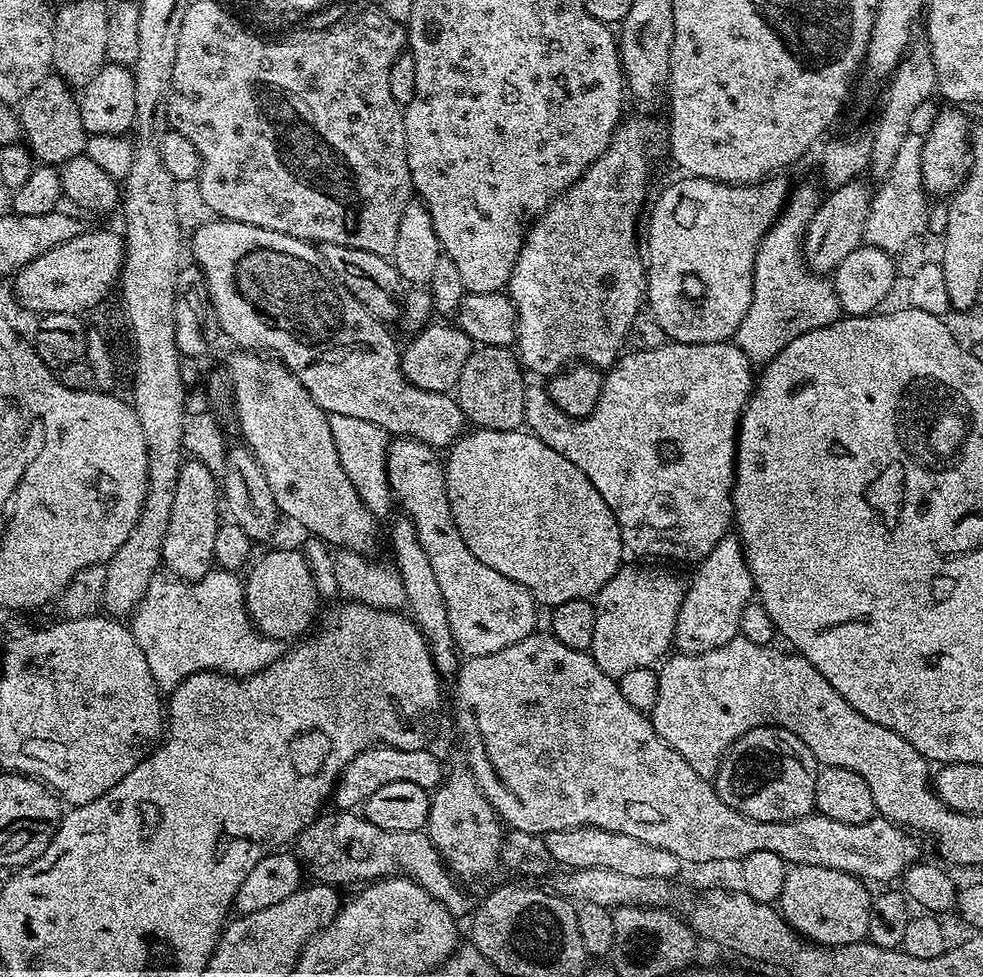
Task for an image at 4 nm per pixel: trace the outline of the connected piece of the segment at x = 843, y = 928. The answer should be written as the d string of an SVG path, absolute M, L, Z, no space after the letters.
M798 864L789 867L778 901L780 915L789 926L814 944L843 948L845 944L865 939L870 926L873 893L858 876L851 876L826 866Z

